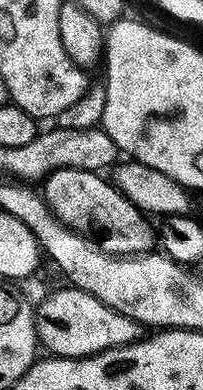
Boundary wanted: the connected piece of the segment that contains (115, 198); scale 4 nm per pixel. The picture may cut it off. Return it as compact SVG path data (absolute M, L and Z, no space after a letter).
M58 168L45 178L42 195L57 220L79 232L93 232L108 254L136 256L151 252L156 245L156 231L149 223L151 220L121 195L115 184L103 177L100 173L80 168Z

